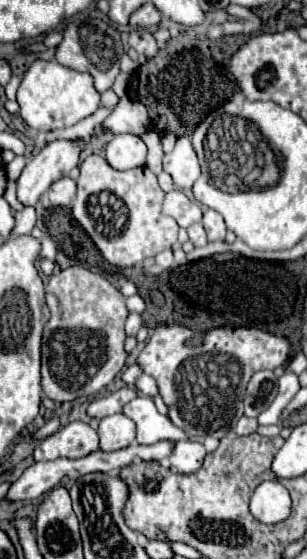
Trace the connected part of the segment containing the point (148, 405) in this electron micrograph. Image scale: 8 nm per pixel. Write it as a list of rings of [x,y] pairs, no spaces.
[[[137,395],[133,401],[129,401],[123,407],[123,413],[135,421],[137,427],[137,443],[151,445],[161,439],[173,439],[173,441],[185,441],[189,439],[187,433],[177,429],[169,417],[161,415],[147,395]]]

